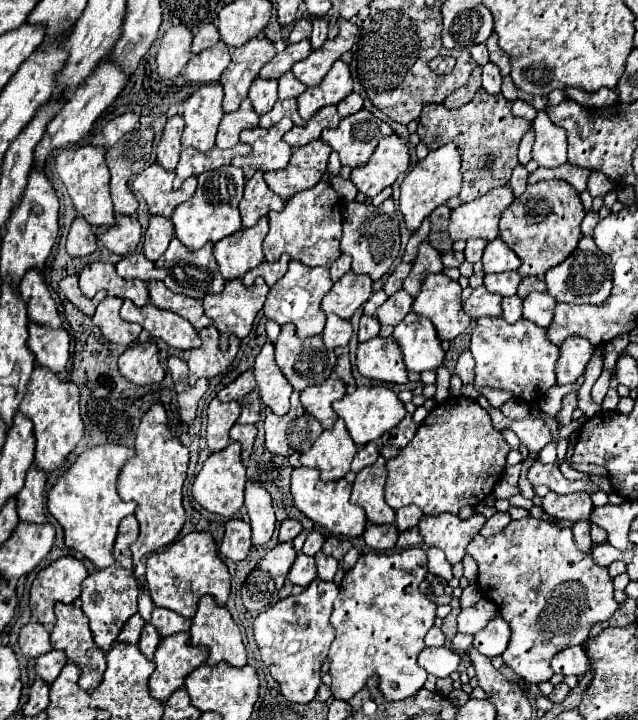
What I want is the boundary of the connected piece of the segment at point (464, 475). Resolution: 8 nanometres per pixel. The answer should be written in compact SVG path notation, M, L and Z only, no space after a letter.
M451 396L437 404L421 422L415 438L393 460L387 460L389 478L385 500L393 510L415 504L423 514L457 514L463 506L481 504L503 478L509 444L491 424L487 410L467 396Z

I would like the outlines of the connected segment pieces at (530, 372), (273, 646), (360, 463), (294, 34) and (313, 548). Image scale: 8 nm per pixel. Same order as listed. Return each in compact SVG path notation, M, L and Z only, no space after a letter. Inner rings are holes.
M479 318L471 336L471 352L475 358L475 388L483 386L509 390L525 404L537 404L545 392L555 384L555 364L559 348L549 342L545 328L535 326L531 320L519 318L515 324L503 318Z
M313 580L303 594L279 600L253 622L261 658L275 682L281 686L281 694L291 702L309 704L321 686L321 664L335 638L335 628L331 626L329 616L337 594L339 588L335 582Z
M375 442L365 444L365 446L363 446L363 448L357 452L357 456L353 458L351 470L357 474L357 472L361 472L365 466L375 464L375 462L377 462L377 458L379 458L379 446L377 446Z
M301 18L301 20L295 22L295 26L293 26L293 30L291 30L287 42L289 42L289 44L299 42L299 40L303 40L303 38L309 38L309 34L311 34L311 20Z
M311 530L309 536L307 536L307 540L305 540L305 544L303 544L303 550L301 550L301 552L307 554L307 556L315 556L315 554L321 550L323 542L325 542L325 538L321 536L321 532Z

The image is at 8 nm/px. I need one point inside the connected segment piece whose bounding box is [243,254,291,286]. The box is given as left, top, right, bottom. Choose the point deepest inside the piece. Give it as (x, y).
(270, 273)

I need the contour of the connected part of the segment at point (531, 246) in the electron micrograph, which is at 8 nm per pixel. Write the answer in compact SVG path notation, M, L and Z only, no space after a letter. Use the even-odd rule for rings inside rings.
M545 180L529 184L527 190L511 202L499 222L499 236L519 256L521 276L543 278L545 272L561 264L575 248L581 238L579 218L583 220L585 208L579 200L579 192L563 180Z

